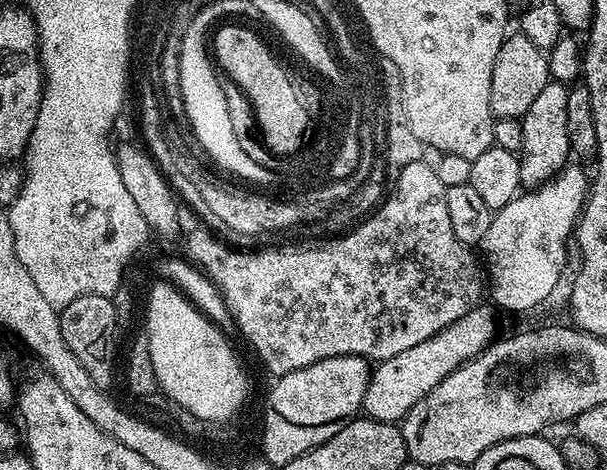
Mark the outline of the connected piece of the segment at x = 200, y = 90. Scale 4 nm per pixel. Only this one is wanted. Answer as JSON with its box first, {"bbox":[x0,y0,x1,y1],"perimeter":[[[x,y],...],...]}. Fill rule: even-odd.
{"bbox":[181,40,275,182],"perimeter":[[[201,40],[193,54],[187,58],[187,42],[181,42],[181,94],[185,102],[186,115],[189,117],[189,126],[197,138],[198,144],[204,151],[204,157],[214,162],[221,170],[242,178],[245,182],[274,181],[275,174],[266,167],[255,164],[247,152],[235,140],[235,128],[231,128],[231,112],[227,108],[227,96],[223,89],[223,82],[215,73],[215,63],[208,58],[210,47],[206,40]],[[213,70],[214,74],[213,75]],[[221,81],[221,82],[220,82]]]}

